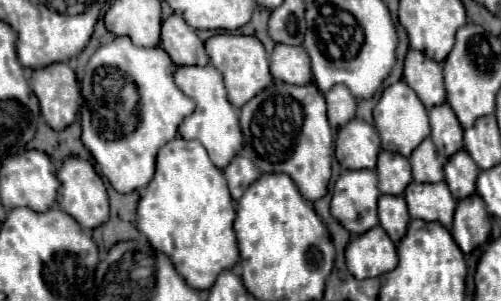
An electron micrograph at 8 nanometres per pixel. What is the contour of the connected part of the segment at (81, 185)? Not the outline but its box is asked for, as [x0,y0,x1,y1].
[57,158,109,230]

